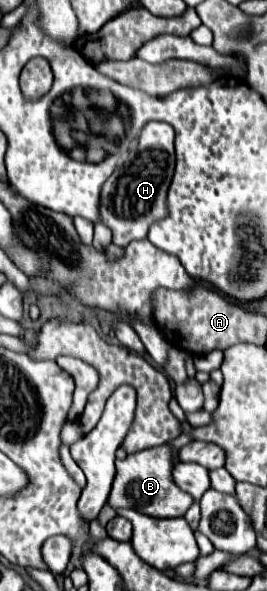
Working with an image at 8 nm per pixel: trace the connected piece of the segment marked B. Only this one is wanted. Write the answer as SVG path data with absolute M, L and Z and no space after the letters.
M169 444L147 448L135 454L127 454L123 460L115 462L117 474L113 480L113 488L109 494L109 506L113 510L119 508L133 508L141 514L155 516L155 518L175 518L183 516L187 508L193 504L193 498L187 492L181 492L177 484L173 484L173 448Z

